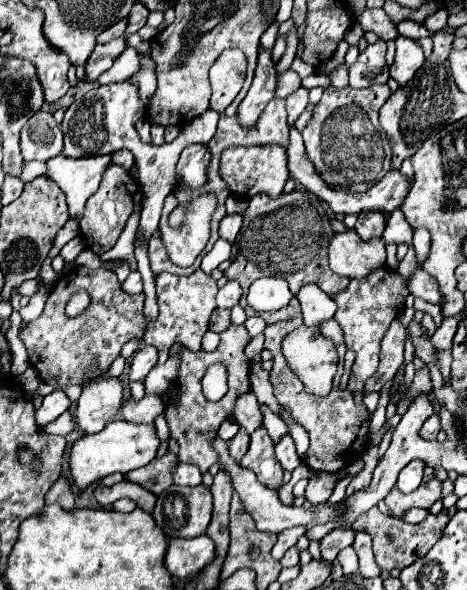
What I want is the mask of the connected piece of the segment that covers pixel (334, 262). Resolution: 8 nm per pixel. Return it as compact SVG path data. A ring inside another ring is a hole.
M356 231L336 233L328 245L328 257L330 269L348 279L368 279L372 271L386 267L384 241L362 241Z

